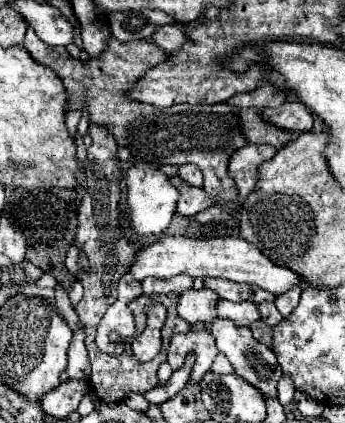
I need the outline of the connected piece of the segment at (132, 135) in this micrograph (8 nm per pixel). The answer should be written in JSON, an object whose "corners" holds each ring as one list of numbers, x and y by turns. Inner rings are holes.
{"corners":[[34,29,26,31,24,47,28,53,42,65,48,65,62,77,64,87,68,91,68,107,66,109,82,109,84,101,88,103,88,113,92,123,104,125,116,139,120,147,130,149,136,161,146,161,154,165,184,165,194,163,200,167,204,175,204,191,218,199,218,205,230,205,238,199,236,185,228,175,228,161,236,149,248,145,238,107,230,103,214,103,214,105,173,105,167,108,152,107,139,101,132,101,128,93,136,85,136,81,154,65,164,63,168,55,158,49,158,45,150,41,130,41,120,43,114,37,110,39,108,49,88,63,76,61,68,55,66,47,50,47,44,45]]}

